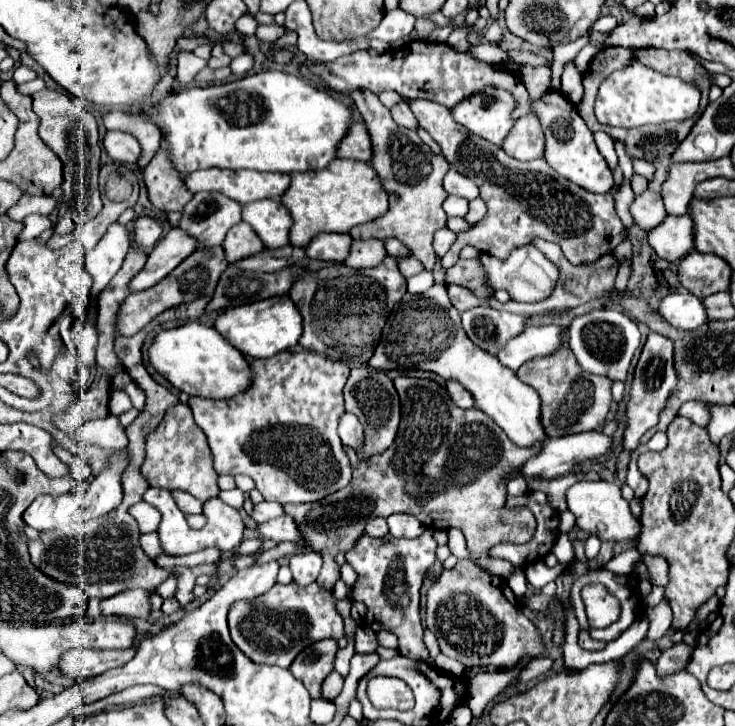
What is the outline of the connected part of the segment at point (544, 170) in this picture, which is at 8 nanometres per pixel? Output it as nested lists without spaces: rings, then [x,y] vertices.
[[[414,100],[410,104],[418,124],[438,142],[448,162],[464,176],[472,178],[480,188],[480,196],[488,206],[486,216],[470,230],[460,232],[458,240],[440,260],[444,268],[452,268],[458,262],[460,250],[470,244],[484,254],[496,258],[508,258],[512,248],[530,244],[534,238],[544,238],[560,244],[570,264],[594,262],[604,254],[610,254],[624,240],[624,224],[614,210],[612,194],[594,194],[574,182],[556,174],[546,160],[520,162],[510,158],[500,146],[468,132],[462,124],[456,124],[450,108],[432,100]]]

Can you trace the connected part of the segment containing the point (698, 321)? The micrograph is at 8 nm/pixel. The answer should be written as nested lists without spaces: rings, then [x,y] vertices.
[[[690,292],[666,296],[666,298],[660,302],[658,312],[660,312],[672,326],[682,328],[682,330],[694,330],[694,328],[700,328],[700,326],[704,326],[704,324],[710,322],[702,300],[696,298],[696,296],[692,296]]]

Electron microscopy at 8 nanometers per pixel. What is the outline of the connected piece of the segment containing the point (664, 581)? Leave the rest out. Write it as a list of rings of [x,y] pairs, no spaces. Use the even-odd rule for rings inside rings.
[[[642,555],[644,562],[648,566],[650,573],[649,582],[653,586],[661,586],[666,588],[669,583],[668,562],[662,556]]]

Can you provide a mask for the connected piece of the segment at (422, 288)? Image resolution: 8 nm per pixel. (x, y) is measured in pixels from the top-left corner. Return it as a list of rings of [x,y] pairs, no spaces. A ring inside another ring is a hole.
[[[422,272],[422,274],[418,274],[418,276],[408,278],[408,292],[420,294],[420,292],[426,292],[432,284],[434,284],[432,274],[430,274],[430,272]]]

